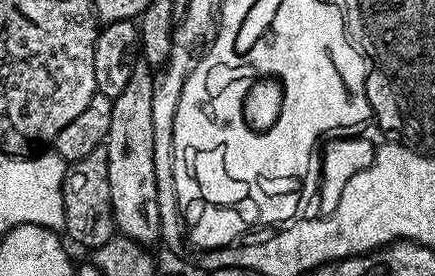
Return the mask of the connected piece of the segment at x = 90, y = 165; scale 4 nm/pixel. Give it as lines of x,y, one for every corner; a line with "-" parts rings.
99,147
94,153
86,153
82,161
67,164
64,173
64,226
67,238
81,243
84,247
95,249
106,245
114,238
116,222
112,220
110,201
110,181
108,180
108,158
106,149

